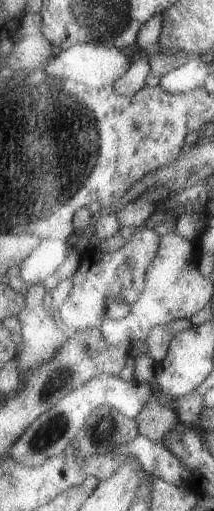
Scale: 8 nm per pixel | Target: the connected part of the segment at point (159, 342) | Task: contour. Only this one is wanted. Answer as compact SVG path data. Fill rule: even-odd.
M179 319L175 323L153 328L153 332L149 334L149 340L146 343L148 345L148 354L153 356L159 364L162 363L169 356L169 352L171 352L173 340L182 332L193 327L191 319Z

